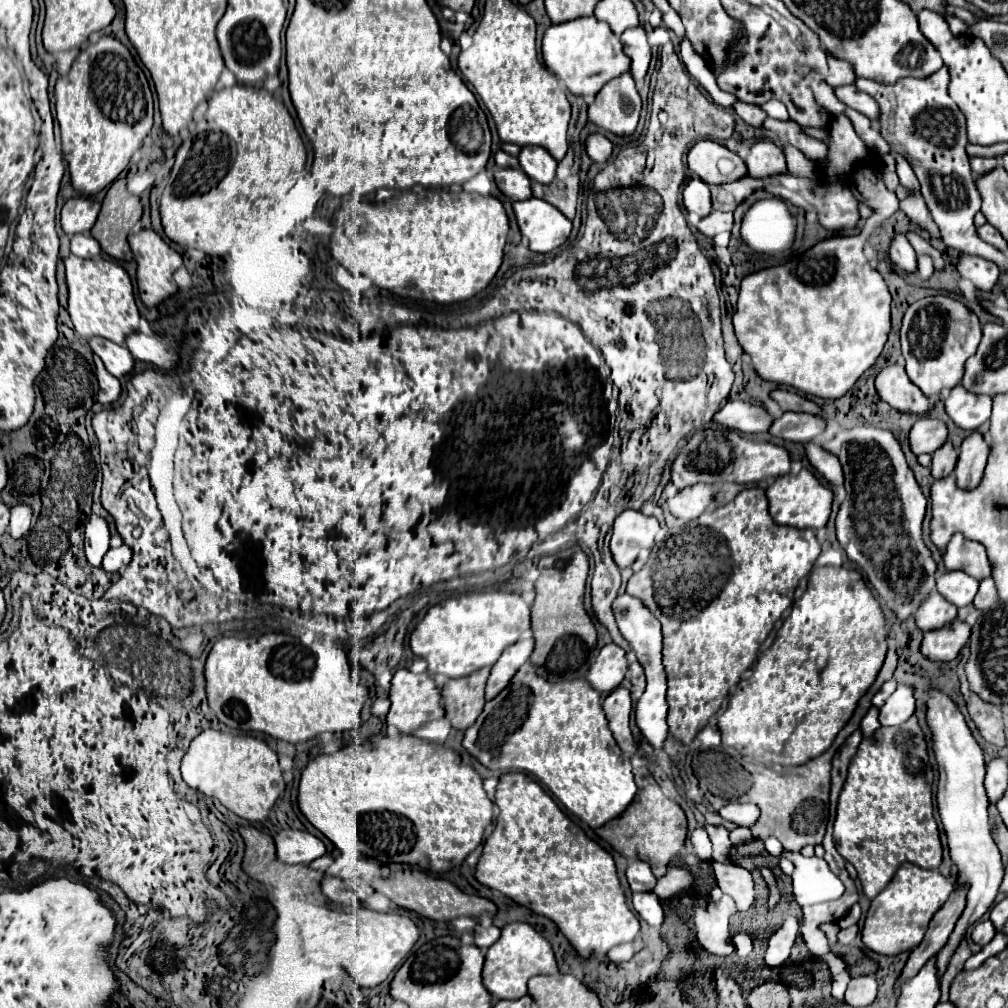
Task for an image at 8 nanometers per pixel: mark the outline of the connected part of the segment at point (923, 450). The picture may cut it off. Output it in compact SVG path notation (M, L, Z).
M930 416L918 418L910 432L910 448L918 454L932 454L936 452L948 438L948 428L944 422L934 420Z

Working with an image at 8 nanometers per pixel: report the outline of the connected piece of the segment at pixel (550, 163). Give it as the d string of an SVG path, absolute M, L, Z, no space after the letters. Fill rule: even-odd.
M536 146L522 148L518 162L520 168L530 176L530 180L536 180L540 184L548 184L554 180L556 160L552 160L552 156L544 152L544 148L536 148Z

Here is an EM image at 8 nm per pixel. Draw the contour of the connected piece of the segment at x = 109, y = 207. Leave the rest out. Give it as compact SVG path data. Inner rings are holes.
M118 178L118 180L110 186L110 190L108 190L104 202L102 202L102 210L100 210L98 220L96 220L94 228L92 228L92 236L100 242L102 250L104 250L108 256L112 256L112 258L116 258L116 260L132 260L132 250L130 250L130 246L128 246L126 236L128 236L130 228L132 228L140 218L142 218L140 198L134 196L134 194L130 194L130 192L126 190L126 178Z

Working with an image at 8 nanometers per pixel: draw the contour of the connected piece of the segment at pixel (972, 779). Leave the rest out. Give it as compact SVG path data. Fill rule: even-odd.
M936 688L928 690L926 722L932 732L932 750L938 762L940 782L938 782L936 802L938 802L940 820L948 836L952 862L958 868L958 880L970 886L966 896L966 910L956 922L956 928L952 936L948 938L948 944L936 954L940 960L940 974L944 974L954 948L958 946L960 938L966 934L968 926L972 926L994 902L1000 888L1000 880L1004 876L1004 864L1002 864L998 846L990 836L988 796L984 790L986 764L984 764L984 752L980 744L974 740L958 706L942 690L936 690ZM974 794L976 794L976 802L974 802Z

